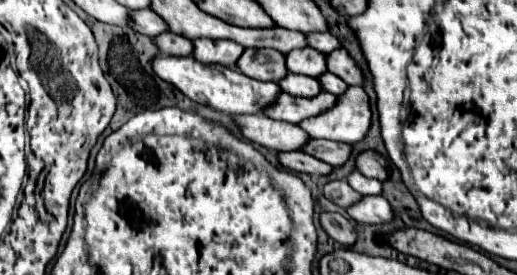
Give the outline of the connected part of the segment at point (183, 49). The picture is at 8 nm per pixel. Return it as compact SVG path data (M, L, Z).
M172 32L160 34L160 38L156 38L154 42L156 42L156 46L160 46L162 54L168 54L168 56L192 56L194 44L188 38L180 38L180 36L172 34Z

